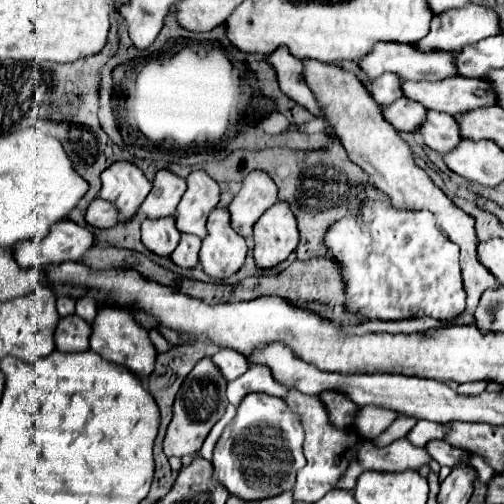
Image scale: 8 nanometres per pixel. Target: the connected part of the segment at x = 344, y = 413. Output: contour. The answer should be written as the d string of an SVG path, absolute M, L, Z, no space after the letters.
M322 391L320 399L330 411L330 421L336 427L348 427L354 423L354 415L358 415L360 407L348 397L340 395L340 391Z

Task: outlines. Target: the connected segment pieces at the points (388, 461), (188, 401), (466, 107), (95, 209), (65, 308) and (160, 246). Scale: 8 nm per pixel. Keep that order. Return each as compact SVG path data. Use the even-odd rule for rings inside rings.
M396 439L386 447L374 447L366 443L356 461L350 463L346 475L338 481L340 489L354 489L356 479L362 471L404 471L404 469L420 469L422 465L430 465L432 457L422 449L414 447L406 439Z
M204 357L196 363L196 367L188 373L184 379L176 401L174 401L174 417L170 421L166 439L164 439L164 453L168 457L184 457L194 455L200 451L206 435L216 425L216 421L222 419L228 399L226 399L226 385L228 381L222 379L222 371L214 367L214 361L210 357Z
M448 77L442 81L402 81L404 97L422 103L426 109L460 115L478 107L494 105L494 91L486 87L486 79Z
M94 199L86 211L88 225L94 227L114 227L118 223L118 209L114 203L106 203L106 199Z
M58 295L58 313L62 317L74 313L74 303L76 303L76 299L70 299L70 295Z
M174 217L166 219L144 219L142 221L142 243L158 253L170 255L180 241L180 233L174 227Z

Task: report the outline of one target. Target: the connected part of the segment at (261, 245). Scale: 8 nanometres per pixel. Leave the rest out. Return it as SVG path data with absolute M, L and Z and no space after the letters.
M274 203L254 225L254 261L268 269L282 263L298 245L298 221L286 203Z

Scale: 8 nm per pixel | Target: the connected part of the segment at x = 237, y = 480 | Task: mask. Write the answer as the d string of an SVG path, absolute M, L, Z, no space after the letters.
M250 393L242 399L238 415L230 421L216 443L212 465L214 477L240 499L264 499L294 487L296 473L306 465L302 453L302 427L282 399L266 393Z

